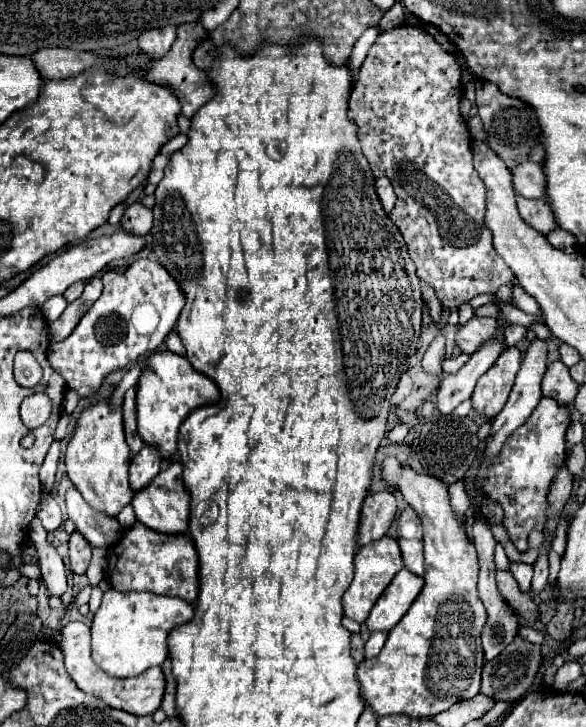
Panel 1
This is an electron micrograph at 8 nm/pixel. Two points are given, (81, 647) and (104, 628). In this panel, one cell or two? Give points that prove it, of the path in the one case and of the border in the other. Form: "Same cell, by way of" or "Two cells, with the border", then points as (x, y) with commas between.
Two cells, with the border (90, 626), (92, 631), (91, 657), (98, 665), (98, 668), (101, 668), (107, 675), (114, 678), (131, 678), (144, 673), (151, 667), (161, 666)

